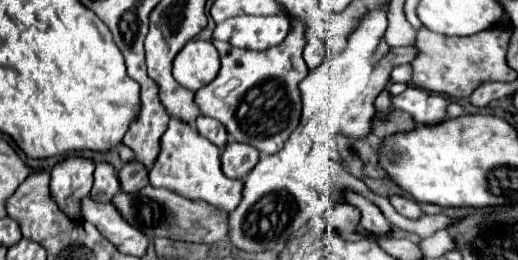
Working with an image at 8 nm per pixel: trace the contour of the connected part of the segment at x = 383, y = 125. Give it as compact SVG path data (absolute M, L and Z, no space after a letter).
M383 91L375 99L375 117L371 123L371 133L375 133L379 139L401 133L401 131L411 131L413 127L415 127L413 117L405 111L399 111L399 109L395 111L387 91Z

